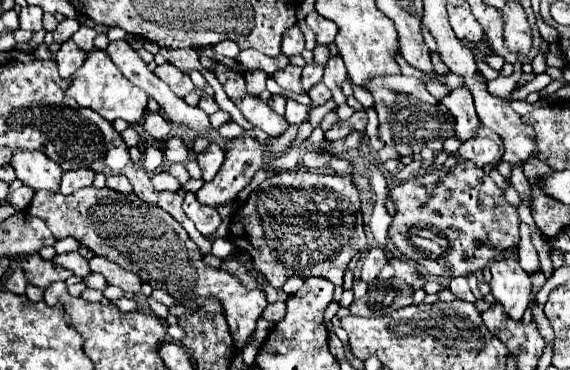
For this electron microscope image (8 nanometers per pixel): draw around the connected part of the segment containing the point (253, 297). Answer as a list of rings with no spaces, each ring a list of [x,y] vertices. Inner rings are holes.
[[[90,187],[66,197],[48,191],[44,197],[44,191],[36,191],[28,213],[40,217],[56,239],[74,237],[96,255],[118,263],[122,269],[138,275],[144,283],[150,283],[154,289],[164,289],[176,299],[218,297],[224,307],[236,349],[242,351],[252,341],[256,321],[268,305],[264,291],[246,289],[232,275],[204,265],[198,251],[182,245],[182,237],[188,237],[188,233],[164,209],[146,205],[136,195],[122,195],[108,187],[102,191]]]

